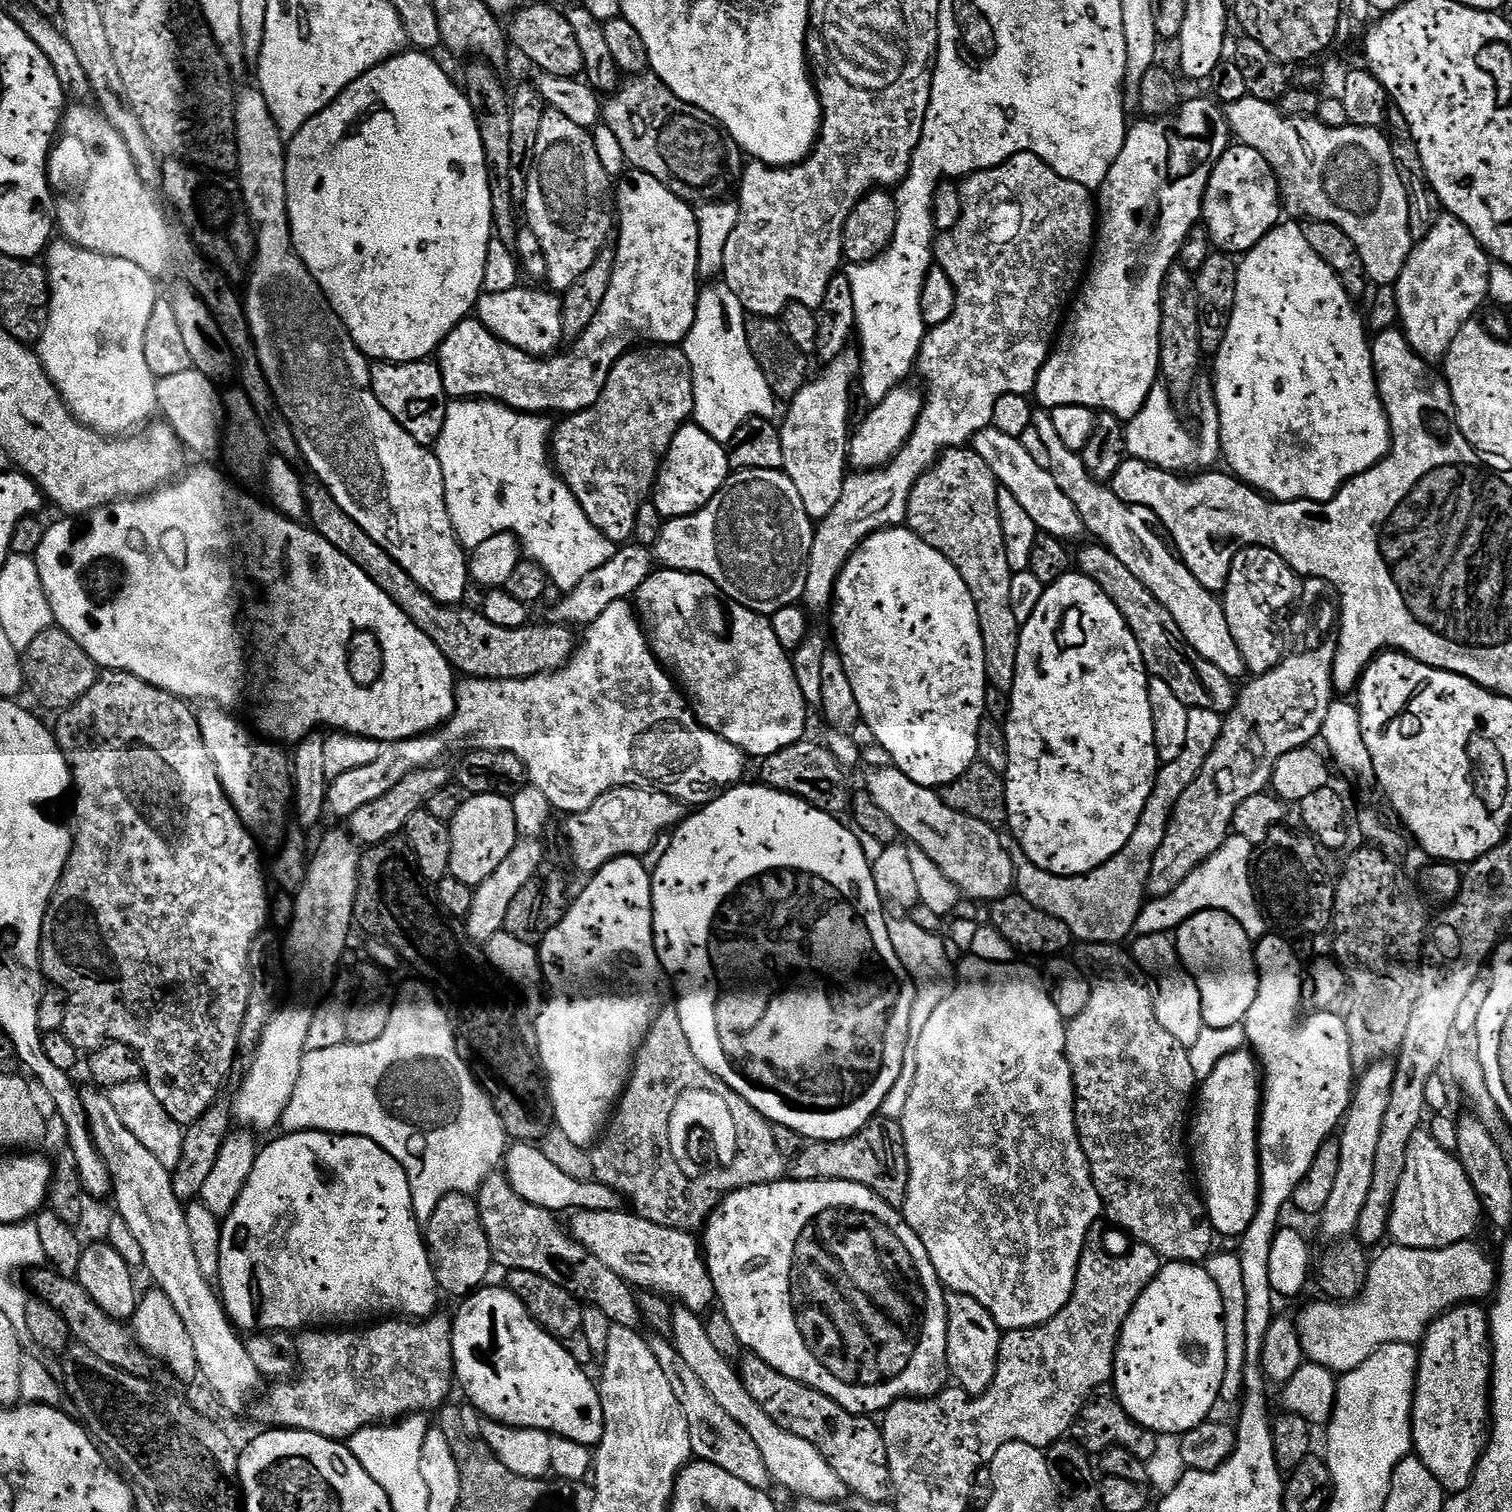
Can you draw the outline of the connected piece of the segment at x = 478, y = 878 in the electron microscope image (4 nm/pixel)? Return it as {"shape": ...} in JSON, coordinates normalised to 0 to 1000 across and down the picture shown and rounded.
{"shape":[[[328,524],[312,525],[298,543],[297,577],[304,583],[314,589],[329,573],[332,573],[335,565],[340,562],[343,554],[340,546],[340,534],[338,528]]]}

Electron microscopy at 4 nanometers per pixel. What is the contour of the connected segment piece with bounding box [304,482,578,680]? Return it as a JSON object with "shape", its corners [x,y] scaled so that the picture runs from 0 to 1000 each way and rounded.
{"shape":[[[206,319],[201,320],[201,329],[204,333],[202,341],[206,349],[208,349],[213,356],[216,356],[216,358],[218,358],[221,364],[229,366],[229,369],[231,369],[234,374],[239,376],[245,382],[245,385],[247,385],[247,388],[250,388],[253,393],[257,394],[265,401],[266,406],[269,406],[269,409],[271,409],[271,411],[274,411],[274,414],[276,414],[276,417],[279,417],[279,419],[282,419],[282,422],[284,422],[284,425],[287,425],[287,427],[292,430],[292,433],[302,445],[317,450],[345,450],[351,447],[357,447],[360,444],[368,444],[368,442],[376,438],[382,425],[382,421],[378,419],[380,417],[376,413],[362,411],[362,413],[353,413],[353,412],[346,415],[333,415],[327,414],[327,411],[324,411],[324,409],[321,409],[319,404],[315,403],[314,405],[312,402],[307,402],[308,401],[291,399],[286,394],[282,393],[282,390],[279,390],[279,388],[276,388],[276,385],[274,385],[274,382],[271,382],[271,380],[269,380],[269,377],[266,377],[266,374],[261,372],[258,366],[253,364],[250,358],[247,358],[247,356],[245,356],[245,353],[242,353],[242,351],[239,351],[237,345],[234,345],[234,343],[231,343],[231,340],[229,340],[229,337],[224,335],[224,332],[221,332],[221,329],[214,320]]]}

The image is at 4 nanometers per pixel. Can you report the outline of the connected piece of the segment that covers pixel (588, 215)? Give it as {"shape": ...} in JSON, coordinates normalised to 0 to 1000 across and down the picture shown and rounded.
{"shape":[[[362,71],[356,86],[356,97],[353,97],[353,112],[351,112],[349,124],[347,126],[345,140],[349,142],[349,150],[352,151],[361,171],[361,188],[366,194],[372,194],[403,161],[406,153],[406,119],[401,115],[401,110],[396,107],[391,87],[382,83],[374,75]]]}

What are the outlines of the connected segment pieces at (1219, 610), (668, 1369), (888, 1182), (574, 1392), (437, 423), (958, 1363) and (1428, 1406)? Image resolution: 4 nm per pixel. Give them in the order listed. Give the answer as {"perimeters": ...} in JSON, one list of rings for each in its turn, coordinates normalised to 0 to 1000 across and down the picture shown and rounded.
{"perimeters":[[[[686,272],[683,276],[683,282],[687,284],[692,298],[694,298],[693,312],[697,319],[700,319],[702,327],[710,332],[710,336],[713,337],[719,353],[724,354],[722,355],[733,362],[737,369],[741,370],[750,380],[750,382],[753,382],[753,385],[755,385],[755,388],[758,388],[758,390],[761,390],[761,393],[763,393],[763,396],[766,396],[766,398],[774,403],[784,425],[787,425],[787,427],[790,427],[790,430],[792,430],[798,438],[803,438],[803,440],[806,440],[806,443],[808,443],[808,446],[811,446],[815,450],[822,450],[825,441],[813,419],[808,395],[798,390],[798,388],[795,388],[795,385],[787,380],[782,370],[774,362],[773,358],[764,349],[762,350],[749,334],[742,332],[742,329],[736,327],[732,319],[722,315],[721,311],[718,311],[716,301],[708,298],[708,295],[702,292],[700,284],[697,284],[695,272]]],[[[432,883],[429,886],[429,890],[433,898],[435,898],[435,903],[438,903],[438,909],[440,909],[443,917],[446,919],[446,925],[448,925],[454,935],[458,964],[480,972],[480,975],[485,975],[485,978],[493,980],[493,983],[507,985],[509,977],[501,958],[499,956],[499,952],[496,948],[493,948],[493,946],[491,946],[491,943],[488,943],[488,940],[485,940],[485,938],[483,938],[483,935],[480,935],[480,933],[478,933],[478,930],[475,930],[475,927],[472,927],[472,925],[470,925],[470,922],[467,922],[467,917],[464,917],[456,903],[454,903],[451,896],[448,896],[444,886]]],[[[578,739],[567,750],[559,754],[534,755],[520,772],[521,780],[538,782],[556,780],[573,784],[579,791],[583,791],[587,797],[597,800],[601,792],[601,767],[598,760],[598,751],[591,741]]],[[[318,851],[312,855],[306,860],[308,862],[302,868],[300,868],[299,874],[299,901],[300,903],[300,913],[307,920],[307,926],[312,929],[317,935],[318,937],[323,939],[327,939],[329,942],[334,942],[338,944],[353,944],[353,946],[358,946],[365,950],[371,950],[372,951],[377,951],[377,954],[382,954],[383,955],[388,955],[394,956],[397,954],[398,948],[399,948],[399,936],[398,935],[398,927],[397,927],[397,919],[388,910],[387,905],[382,901],[380,898],[372,891],[370,887],[368,884],[363,882],[361,879],[349,868],[349,864],[345,861],[339,854],[336,854],[335,851],[323,852]]],[[[285,237],[274,238],[268,241],[249,239],[246,241],[246,259],[258,271],[261,279],[271,287],[277,294],[288,294],[295,279],[295,271],[298,263],[292,255],[290,240]]],[[[628,854],[625,856],[624,860],[627,867],[626,896],[629,912],[641,923],[649,923],[657,914],[663,879],[659,876],[655,866],[652,866],[652,864],[649,864],[649,861],[642,858],[639,856]]],[[[978,862],[964,862],[962,865],[958,865],[954,868],[950,873],[948,873],[944,878],[944,882],[942,883],[941,886],[938,890],[938,902],[937,906],[937,916],[934,927],[934,957],[935,962],[939,965],[948,975],[950,980],[954,983],[956,987],[962,988],[970,985],[974,981],[974,976],[976,974],[976,969],[979,967],[979,964],[983,957],[983,948],[985,944],[985,916],[987,915],[987,882],[984,880],[985,868],[979,866]]]]}

